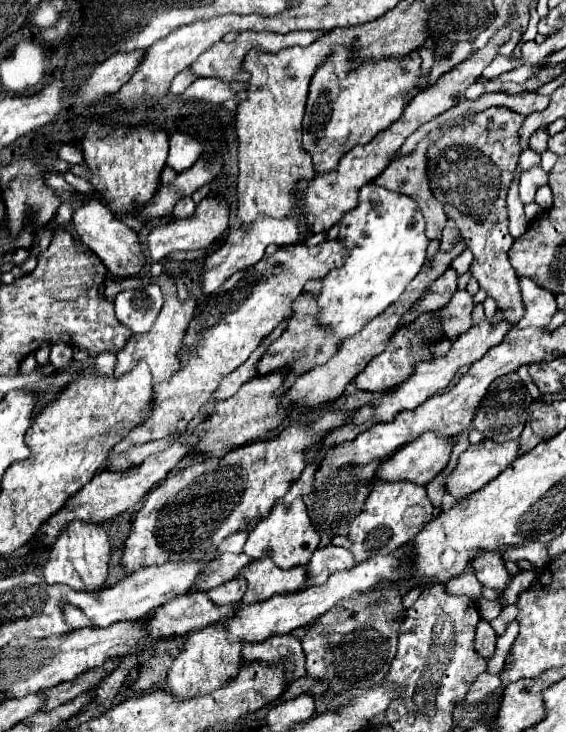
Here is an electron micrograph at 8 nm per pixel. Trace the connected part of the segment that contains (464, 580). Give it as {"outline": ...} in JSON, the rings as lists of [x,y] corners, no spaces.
{"outline":[[[467,568],[461,576],[449,580],[445,584],[445,592],[455,594],[455,596],[469,596],[471,600],[479,600],[481,598],[481,590],[483,590],[483,586],[475,578],[473,568]]]}

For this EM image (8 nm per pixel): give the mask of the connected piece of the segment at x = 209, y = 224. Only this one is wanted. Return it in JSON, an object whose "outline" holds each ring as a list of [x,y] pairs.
{"outline":[[[207,196],[203,202],[197,204],[197,210],[191,218],[175,220],[171,218],[165,226],[157,226],[149,238],[149,260],[161,262],[169,252],[173,250],[197,250],[197,248],[209,248],[211,244],[217,244],[225,230],[229,228],[229,202],[223,196]]]}

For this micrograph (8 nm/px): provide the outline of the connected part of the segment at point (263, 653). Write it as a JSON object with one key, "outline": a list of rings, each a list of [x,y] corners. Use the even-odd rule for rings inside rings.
{"outline":[[[275,636],[261,644],[243,644],[243,658],[249,662],[253,660],[263,660],[271,664],[283,662],[285,678],[289,680],[295,680],[295,676],[297,678],[307,676],[301,642],[293,636]]]}

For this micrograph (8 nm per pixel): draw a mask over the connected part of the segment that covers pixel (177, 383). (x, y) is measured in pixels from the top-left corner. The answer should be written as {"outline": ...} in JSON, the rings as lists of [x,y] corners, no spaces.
{"outline":[[[327,240],[313,248],[303,242],[289,246],[267,248],[265,258],[247,272],[233,274],[217,292],[199,300],[191,324],[185,334],[185,348],[181,350],[181,370],[171,382],[153,388],[153,408],[145,422],[135,426],[111,454],[125,452],[131,446],[151,440],[167,438],[185,430],[189,420],[197,414],[201,404],[211,398],[219,380],[241,366],[251,352],[285,320],[291,316],[291,304],[303,292],[305,282],[325,278],[333,268],[345,260],[345,248],[337,240]]]}

